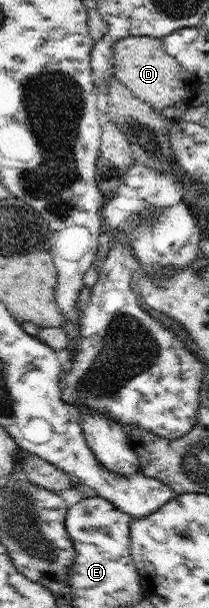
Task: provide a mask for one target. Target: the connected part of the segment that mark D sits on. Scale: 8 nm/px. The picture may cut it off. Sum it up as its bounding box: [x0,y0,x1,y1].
[111,37,193,111]

